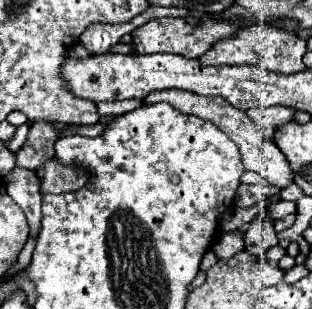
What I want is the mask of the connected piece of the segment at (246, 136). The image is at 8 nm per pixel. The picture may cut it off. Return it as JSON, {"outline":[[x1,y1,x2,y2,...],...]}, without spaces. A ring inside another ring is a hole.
{"outline":[[160,89,160,91,152,91,152,95,144,97,144,103,148,103,148,105,150,103,160,103,160,101,170,103,180,113,190,113,190,115,196,115,200,119,212,121,218,129,222,129,240,147,244,167,248,171,256,171,258,175,262,175,266,183,276,185,280,189,284,189,284,187,288,187,288,185,294,183,294,171,288,167,288,161,284,159,284,155,280,153,280,149,274,145,274,141,262,137,256,131,252,119,244,111,232,107,226,99,222,99,222,97,200,97,196,93,188,93,188,91,180,91,180,89]]}

